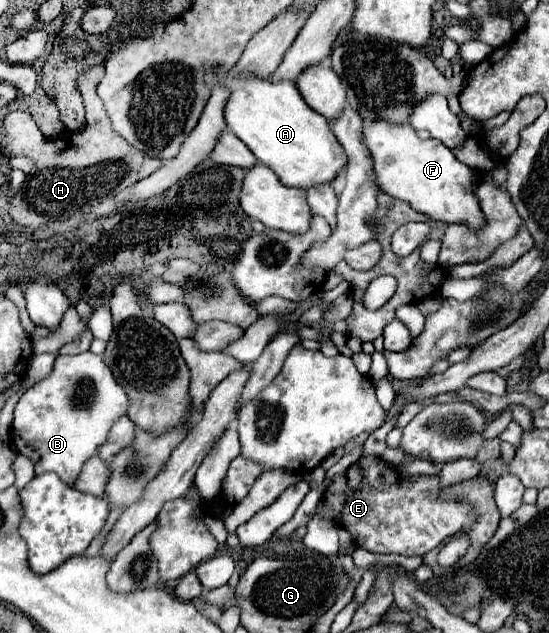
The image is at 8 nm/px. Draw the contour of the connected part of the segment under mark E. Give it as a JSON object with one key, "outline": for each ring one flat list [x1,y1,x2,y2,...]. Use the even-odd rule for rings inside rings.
{"outline":[[363,454,355,464,351,464,343,474,335,474,331,484,325,490,325,496,321,500,323,508,323,520,335,522,341,528,345,528,353,540,359,542,361,548,369,552,385,552,385,554,403,554,403,556,423,556,429,550,443,544,447,538,457,536,459,532,465,532,475,522,475,506,471,502,463,500,445,500,441,498,441,492,445,486,439,482,437,476,411,476,403,472,403,466,411,462,413,458,405,458,401,464,393,466,385,462,379,456,367,456]]}

